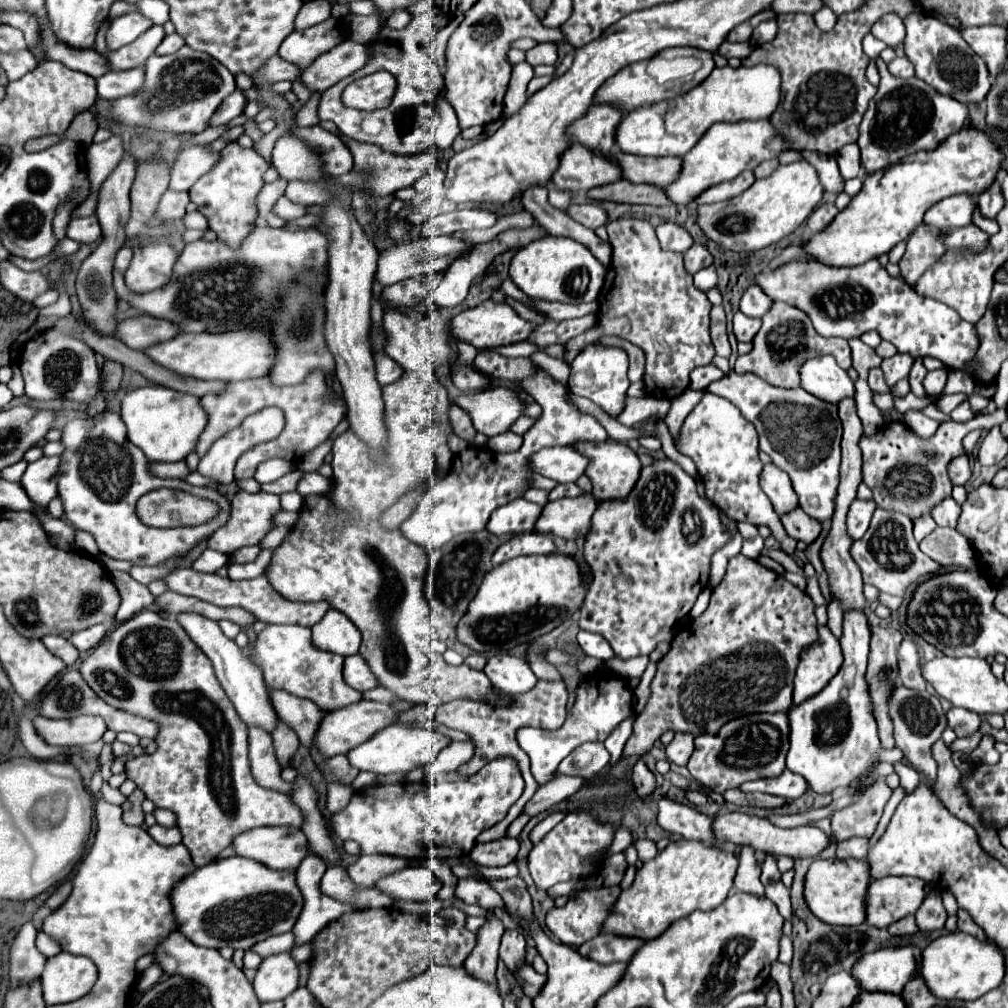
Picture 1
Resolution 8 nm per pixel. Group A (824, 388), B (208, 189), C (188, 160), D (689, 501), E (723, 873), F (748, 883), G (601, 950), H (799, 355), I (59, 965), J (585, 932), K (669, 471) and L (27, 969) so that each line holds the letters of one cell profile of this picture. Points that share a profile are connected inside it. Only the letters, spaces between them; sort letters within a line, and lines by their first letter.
A
B
C
D K
E
F
G
H
I
J
L

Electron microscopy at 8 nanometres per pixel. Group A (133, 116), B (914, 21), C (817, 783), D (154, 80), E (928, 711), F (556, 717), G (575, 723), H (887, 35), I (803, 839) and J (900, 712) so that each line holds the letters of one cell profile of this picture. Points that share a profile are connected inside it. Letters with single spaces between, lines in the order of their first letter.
A D
B
C
E J
F
G
H
I

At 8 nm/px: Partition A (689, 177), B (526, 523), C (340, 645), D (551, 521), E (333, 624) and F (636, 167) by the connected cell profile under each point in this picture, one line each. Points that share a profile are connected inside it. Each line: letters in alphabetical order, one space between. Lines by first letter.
A
B
C E
D
F

